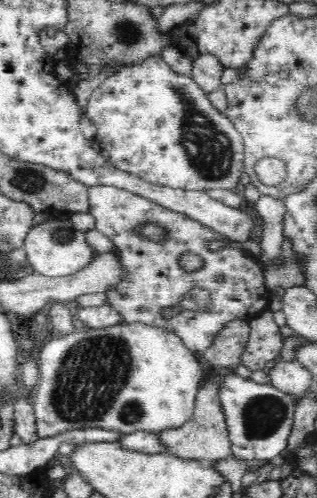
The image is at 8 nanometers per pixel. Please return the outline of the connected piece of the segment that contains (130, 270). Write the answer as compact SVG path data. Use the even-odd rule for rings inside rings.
M115 186L90 187L88 198L95 229L115 247L114 259L120 271L118 280L102 292L106 305L122 322L143 322L165 328L178 335L191 351L202 352L223 322L248 320L268 309L272 294L265 285L265 265L257 255L239 248L231 236L145 196ZM145 227L154 227L158 236L143 232ZM217 241L221 241L221 247L216 247ZM181 250L199 253L204 258L203 269L195 273L181 271L175 261ZM217 277L223 277L223 281L217 282ZM191 289L209 293L211 303L206 311L191 311L183 307L185 294Z

